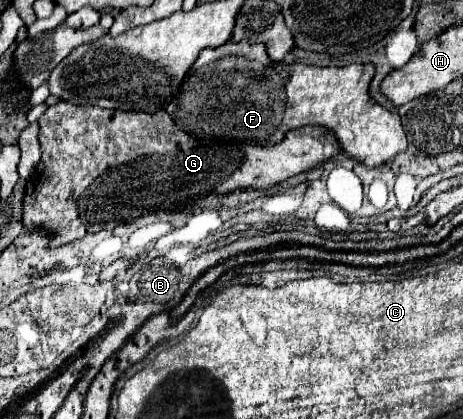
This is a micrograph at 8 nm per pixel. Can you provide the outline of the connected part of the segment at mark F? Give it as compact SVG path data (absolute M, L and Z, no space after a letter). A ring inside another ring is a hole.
M228 42L220 48L206 48L194 62L182 82L182 92L166 108L174 124L196 138L224 136L238 142L252 144L278 144L288 130L320 124L334 130L342 144L342 150L360 160L366 166L380 166L390 162L396 154L406 150L406 130L396 112L386 110L370 98L370 82L374 76L374 64L350 64L350 66L306 66L306 64L284 64L274 62L266 54L264 44Z

